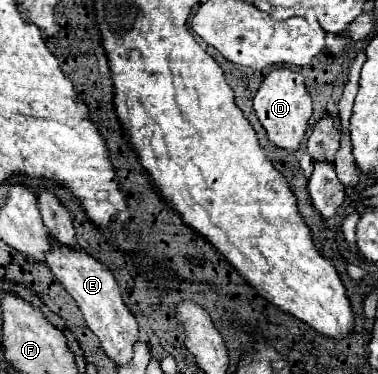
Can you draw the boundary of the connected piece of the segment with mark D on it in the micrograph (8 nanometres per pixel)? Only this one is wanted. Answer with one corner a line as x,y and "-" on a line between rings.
274,67
262,81
258,93
254,95
254,111
258,121
268,133
268,139
288,151
298,149
300,141
304,139
308,119
312,115
312,97
304,85
304,79
298,71
288,67

